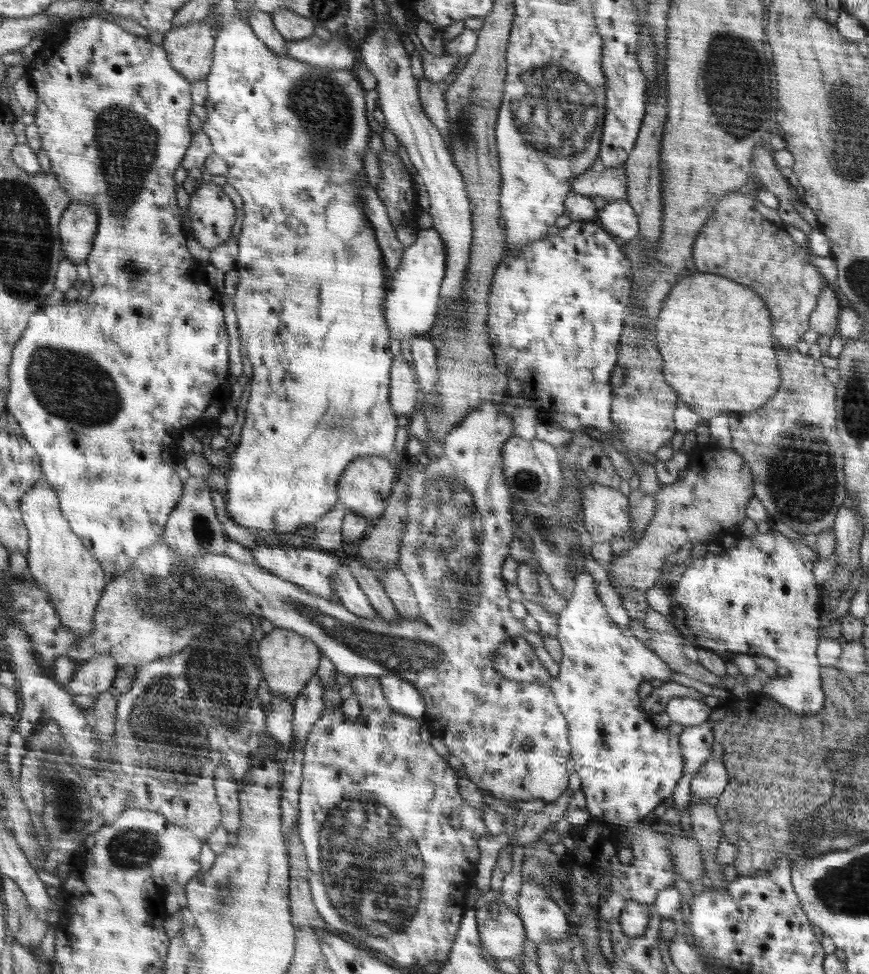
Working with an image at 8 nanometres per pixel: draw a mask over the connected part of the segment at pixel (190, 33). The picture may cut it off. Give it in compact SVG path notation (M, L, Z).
M193 22L179 27L173 27L165 34L163 46L169 52L173 65L183 72L193 83L207 78L213 70L217 52L217 36L215 28L206 22Z

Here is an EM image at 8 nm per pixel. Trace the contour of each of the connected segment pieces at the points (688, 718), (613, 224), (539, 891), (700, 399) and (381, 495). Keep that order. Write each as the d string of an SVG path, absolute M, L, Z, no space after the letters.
M682 696L671 698L664 711L672 723L686 728L703 724L711 716L713 709L703 700Z
M611 201L599 210L602 228L613 232L614 237L623 242L632 241L640 235L637 211L628 201Z
M531 878L523 879L517 913L528 940L536 944L549 940L558 942L567 936L569 920L560 905L541 886Z
M696 273L680 280L678 288L670 292L670 300L666 300L666 312L662 312L662 320L658 320L658 348L662 348L662 356L666 356L666 380L678 388L678 396L682 402L690 405L701 419L711 419L726 413L754 412L768 402L772 394L776 394L778 384L782 382L774 346L772 346L772 320L762 298L728 278L714 276L709 273Z
M363 456L354 459L346 468L337 487L338 501L345 504L348 512L358 514L368 521L380 519L386 510L386 500L394 491L392 482L396 478L396 470L386 456Z

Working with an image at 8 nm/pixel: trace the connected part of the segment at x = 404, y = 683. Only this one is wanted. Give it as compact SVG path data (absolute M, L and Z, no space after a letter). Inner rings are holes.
M384 675L379 680L386 700L394 710L410 719L424 718L427 710L425 699L416 686L398 675Z

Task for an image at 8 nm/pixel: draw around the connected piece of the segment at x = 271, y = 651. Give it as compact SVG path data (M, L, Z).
M286 628L273 629L256 643L259 647L259 667L262 668L264 680L266 680L272 696L285 698L293 703L295 698L307 686L307 683L318 670L321 649L318 644L301 633Z

